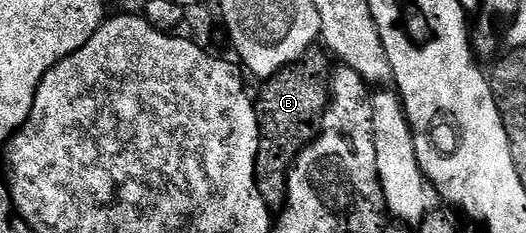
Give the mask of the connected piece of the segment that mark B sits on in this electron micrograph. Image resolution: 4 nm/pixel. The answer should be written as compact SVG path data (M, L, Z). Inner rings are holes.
M311 49L261 84L261 98L254 104L260 129L256 181L264 201L272 209L285 204L290 169L298 160L298 154L320 134L330 105L331 82L331 56L325 50Z

